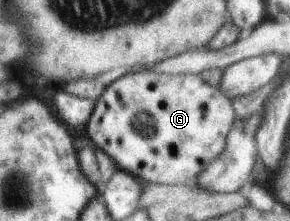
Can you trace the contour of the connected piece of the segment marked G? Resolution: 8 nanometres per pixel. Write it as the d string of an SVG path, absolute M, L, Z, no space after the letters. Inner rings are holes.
M143 70L137 72L137 74L127 74L119 80L115 80L107 90L105 94L101 96L101 100L96 102L96 107L89 121L89 138L88 141L92 142L96 146L101 146L101 150L105 150L107 154L114 158L117 166L120 170L125 172L131 172L133 176L137 176L142 182L155 183L158 185L175 185L180 187L197 187L199 184L199 174L205 170L207 164L215 161L215 158L221 156L223 150L225 150L228 136L230 135L231 129L235 124L235 108L233 108L233 101L229 100L219 87L215 87L211 84L203 75L172 75L172 74L157 74L157 72L147 72ZM143 114L149 114L154 119L154 132L153 134L143 134L139 131L139 116Z

